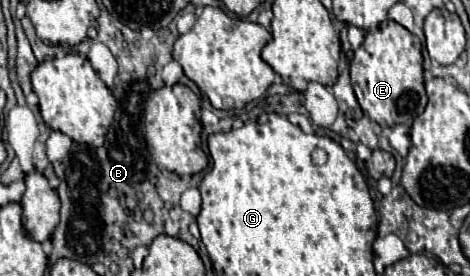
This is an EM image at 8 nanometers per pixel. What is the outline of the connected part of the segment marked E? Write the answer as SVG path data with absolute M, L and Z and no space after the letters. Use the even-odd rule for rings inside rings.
M388 21L366 33L364 43L354 51L350 77L356 99L364 113L378 125L410 125L426 107L426 91L422 79L422 45L396 21Z

